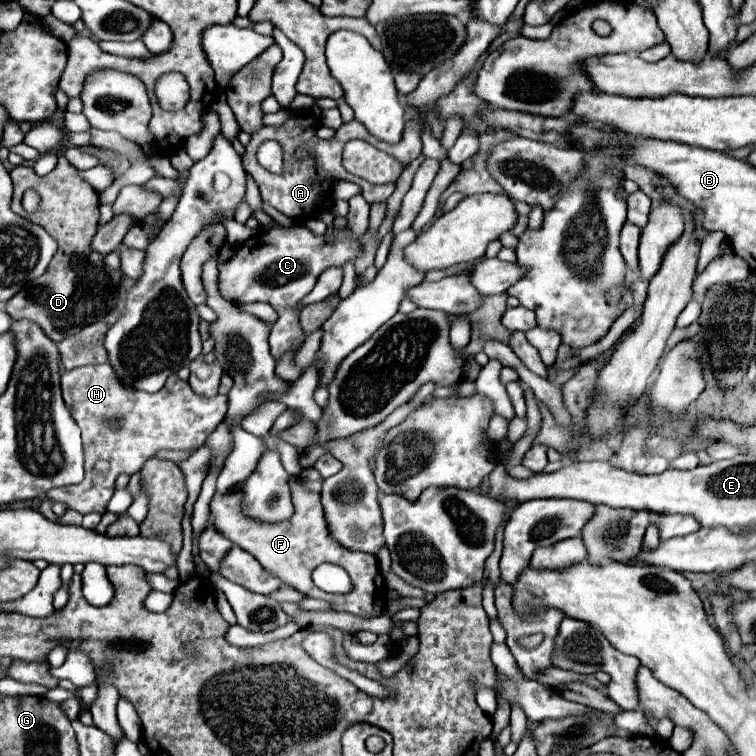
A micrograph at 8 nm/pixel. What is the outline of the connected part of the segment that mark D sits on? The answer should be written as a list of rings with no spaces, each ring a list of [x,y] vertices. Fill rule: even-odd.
[[[62,154],[58,156],[56,168],[50,174],[46,174],[46,176],[38,176],[30,166],[14,166],[10,176],[12,176],[12,182],[14,182],[12,210],[16,214],[20,214],[20,216],[26,216],[34,224],[40,224],[58,242],[58,250],[56,250],[54,258],[50,260],[50,268],[46,270],[46,274],[36,278],[36,280],[32,280],[12,300],[8,300],[6,312],[10,314],[12,320],[30,320],[30,322],[38,324],[50,340],[60,342],[66,336],[76,334],[82,326],[92,324],[98,318],[102,318],[116,304],[116,290],[120,286],[122,274],[120,274],[120,270],[106,268],[104,262],[102,262],[104,256],[100,256],[98,252],[90,250],[90,242],[92,242],[92,238],[96,234],[96,224],[98,224],[98,216],[100,216],[98,214],[98,192],[88,182],[84,182],[78,176],[78,170]],[[26,190],[34,190],[34,192],[40,194],[40,206],[32,214],[22,208],[22,196],[24,196]]]

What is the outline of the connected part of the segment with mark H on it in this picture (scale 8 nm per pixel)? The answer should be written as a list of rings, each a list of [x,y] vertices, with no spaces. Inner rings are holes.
[[[110,364],[82,366],[64,372],[62,396],[72,418],[82,430],[86,476],[80,484],[50,490],[46,498],[68,500],[68,508],[80,514],[104,514],[106,504],[114,494],[114,482],[120,474],[132,476],[140,472],[142,464],[160,450],[198,450],[226,416],[226,396],[200,398],[192,392],[190,384],[180,380],[176,374],[172,374],[156,394],[130,390],[120,384]],[[108,418],[118,418],[120,426],[106,426],[102,420]]]

